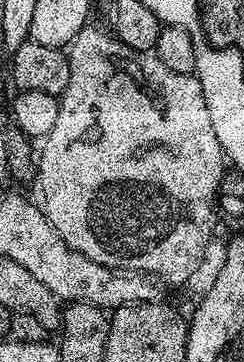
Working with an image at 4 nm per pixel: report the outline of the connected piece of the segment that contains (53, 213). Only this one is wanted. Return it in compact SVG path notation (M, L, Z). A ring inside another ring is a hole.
M95 24L83 26L77 32L76 37L70 43L70 49L67 51L68 63L70 64L70 84L66 84L64 93L59 95L60 107L58 108L58 124L54 124L54 128L50 128L50 132L42 140L41 148L38 150L38 165L34 170L34 181L31 183L36 206L42 212L42 216L46 216L46 220L58 232L58 236L62 236L62 240L66 240L66 244L71 250L82 252L82 256L86 256L90 260L94 260L103 266L119 268L121 270L135 270L141 274L151 274L157 279L168 282L184 282L196 269L200 266L200 261L204 258L204 253L208 250L208 241L212 238L212 225L218 219L218 195L221 193L220 181L224 178L224 166L226 167L226 159L224 150L218 144L218 136L214 136L214 124L210 124L210 108L206 108L206 96L202 96L202 84L196 79L195 74L179 74L178 72L170 72L170 68L166 68L166 64L162 64L155 56L155 53L135 50L126 44L119 42L111 33L99 30Z

